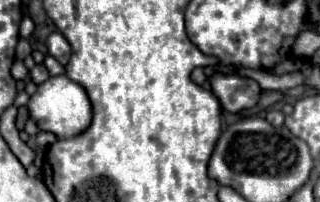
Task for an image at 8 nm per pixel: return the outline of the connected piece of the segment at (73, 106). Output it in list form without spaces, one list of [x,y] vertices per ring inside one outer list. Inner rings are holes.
[[[65,74],[51,76],[43,84],[39,84],[37,92],[31,96],[27,106],[29,106],[29,112],[35,118],[37,126],[41,130],[53,132],[57,138],[79,136],[79,132],[85,132],[91,126],[91,116],[93,116],[91,100],[85,92],[85,88],[77,82],[73,82],[71,78],[67,78]]]

